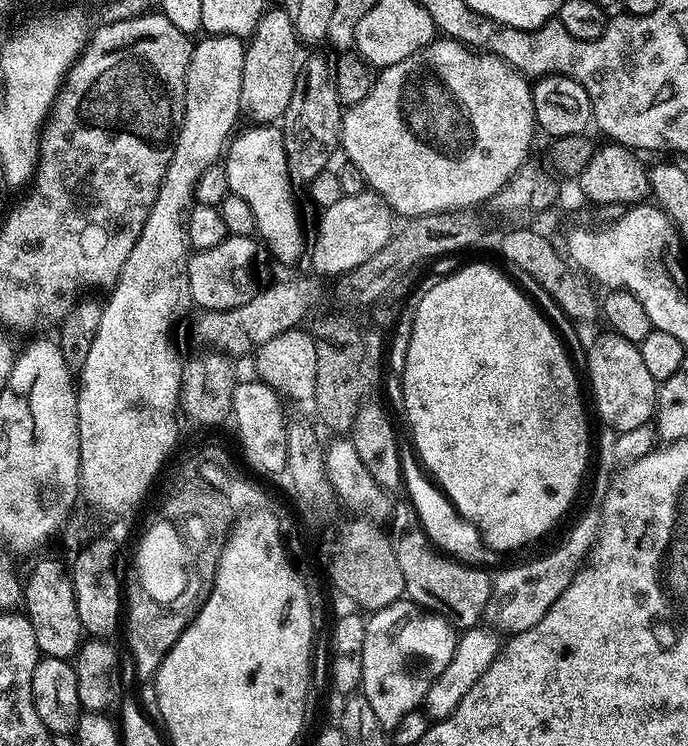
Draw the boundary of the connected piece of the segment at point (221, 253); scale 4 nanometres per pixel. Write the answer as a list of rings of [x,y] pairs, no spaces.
[[[227,236],[214,250],[193,251],[188,258],[188,285],[193,305],[204,312],[225,312],[246,306],[258,291],[256,244],[250,236]]]

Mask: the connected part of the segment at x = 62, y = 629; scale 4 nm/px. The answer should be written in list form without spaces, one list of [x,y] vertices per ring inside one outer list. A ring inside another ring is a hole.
[[[40,560],[26,576],[24,585],[23,611],[30,626],[34,626],[34,638],[41,653],[54,658],[72,660],[80,650],[85,635],[82,622],[78,618],[78,606],[74,598],[72,577],[66,564],[60,560]]]

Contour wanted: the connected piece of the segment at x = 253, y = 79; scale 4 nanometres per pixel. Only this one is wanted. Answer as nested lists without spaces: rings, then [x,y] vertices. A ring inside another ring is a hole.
[[[269,7],[260,17],[244,50],[240,110],[245,117],[252,119],[249,121],[253,125],[268,126],[279,121],[290,106],[290,94],[294,94],[298,71],[296,44],[298,37],[293,13],[284,8]]]

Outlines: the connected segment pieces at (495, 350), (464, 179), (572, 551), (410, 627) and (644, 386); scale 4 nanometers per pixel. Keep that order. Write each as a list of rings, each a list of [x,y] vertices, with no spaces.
[[[468,264],[465,268],[460,268],[457,272],[452,272],[449,276],[441,278],[437,284],[432,284],[420,296],[420,301],[414,304],[416,313],[414,314],[414,326],[410,334],[410,350],[406,350],[406,362],[404,363],[404,389],[406,393],[412,398],[411,408],[407,410],[409,420],[417,433],[413,436],[414,441],[419,445],[420,453],[424,453],[425,460],[433,463],[434,468],[438,470],[438,477],[440,480],[450,486],[450,490],[454,492],[454,499],[461,503],[464,507],[464,516],[472,516],[472,520],[476,520],[476,524],[480,524],[480,528],[484,528],[484,536],[492,540],[494,544],[500,544],[500,548],[512,548],[513,550],[520,550],[523,544],[528,544],[531,540],[536,540],[539,536],[544,536],[556,524],[556,519],[567,510],[572,504],[572,499],[576,496],[576,491],[580,488],[580,479],[584,476],[584,471],[588,468],[588,420],[584,417],[584,400],[580,397],[580,384],[576,381],[576,372],[572,369],[573,357],[570,355],[567,348],[564,347],[564,342],[560,335],[557,334],[556,329],[549,324],[548,319],[540,313],[540,309],[516,287],[515,283],[507,275],[504,276],[496,268],[491,268],[488,264]]]
[[[437,38],[431,40],[425,48],[419,48],[410,58],[402,58],[402,62],[394,62],[394,66],[379,69],[372,81],[370,94],[362,98],[362,102],[351,105],[345,111],[344,120],[340,123],[340,148],[348,155],[347,163],[353,168],[362,170],[364,183],[371,191],[376,192],[387,202],[388,207],[400,218],[425,216],[431,212],[455,212],[468,210],[472,204],[491,201],[492,197],[506,186],[506,182],[529,159],[528,151],[532,148],[532,135],[537,135],[538,125],[532,101],[532,84],[517,68],[512,68],[501,56],[494,56],[487,50],[469,48],[467,44],[459,44],[456,40]]]
[[[584,516],[573,526],[568,541],[561,548],[554,549],[549,556],[544,556],[541,560],[532,560],[529,564],[516,564],[513,568],[501,567],[501,572],[492,576],[492,593],[484,610],[483,623],[500,634],[530,630],[530,626],[537,624],[546,614],[546,610],[554,606],[562,590],[570,586],[596,541],[597,531],[597,517]]]
[[[407,598],[394,601],[390,606],[371,613],[366,620],[366,642],[362,642],[362,694],[374,709],[378,722],[386,730],[398,726],[405,714],[417,711],[423,705],[430,686],[450,666],[456,653],[458,632],[444,617]]]
[[[608,330],[605,333],[593,342],[588,352],[588,380],[592,383],[597,414],[613,428],[613,433],[619,434],[649,423],[655,417],[658,381],[650,378],[640,345],[631,344],[617,332]]]

